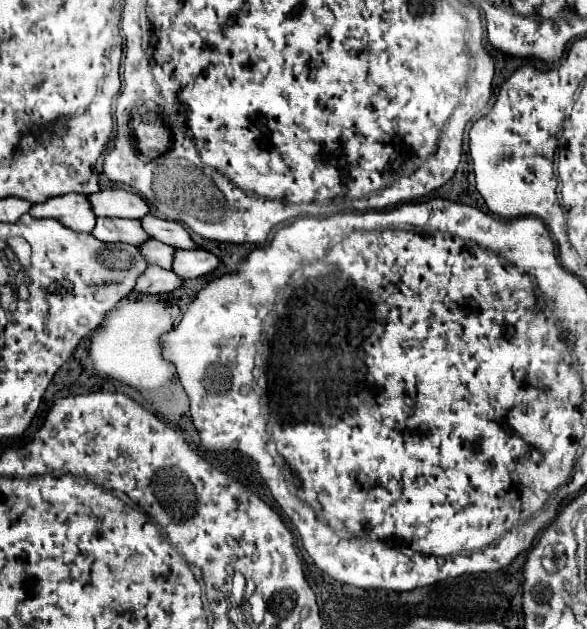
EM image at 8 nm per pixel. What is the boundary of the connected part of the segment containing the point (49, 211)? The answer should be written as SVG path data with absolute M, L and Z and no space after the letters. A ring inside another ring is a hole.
M68 193L60 197L52 197L44 203L36 203L30 207L30 215L36 219L56 219L62 225L90 233L96 223L96 215L92 213L92 205L88 203L86 195Z

